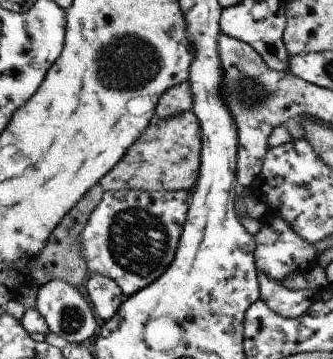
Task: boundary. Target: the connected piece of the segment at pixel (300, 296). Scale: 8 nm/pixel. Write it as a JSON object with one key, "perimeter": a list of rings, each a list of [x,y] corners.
{"perimeter":[[[258,273],[257,279],[259,280],[260,300],[285,319],[301,317],[313,305],[316,296],[314,291],[308,289],[291,291],[281,282],[275,281],[263,273]]]}

